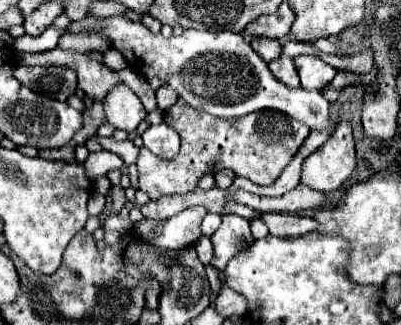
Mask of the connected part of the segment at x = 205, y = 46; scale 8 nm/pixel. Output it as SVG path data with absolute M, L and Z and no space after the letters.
M110 16L100 20L98 34L116 48L128 62L128 66L146 80L158 76L162 84L170 86L188 106L212 116L240 118L258 110L280 110L290 118L306 124L314 130L330 128L328 100L316 90L288 90L278 82L266 62L252 50L252 46L230 30L184 30L180 36L164 38L152 34L142 22L128 16Z

